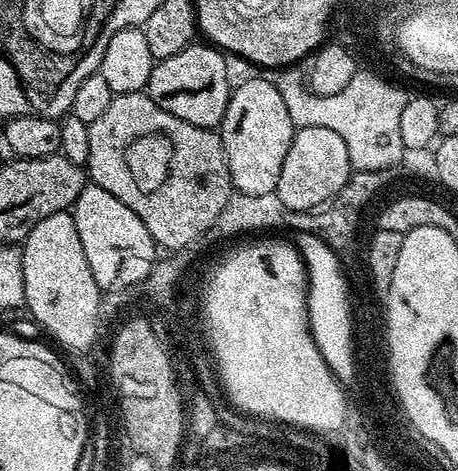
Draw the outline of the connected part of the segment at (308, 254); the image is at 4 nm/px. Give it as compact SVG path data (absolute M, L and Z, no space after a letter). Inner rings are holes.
M298 231L296 237L297 252L303 258L305 272L308 274L308 325L311 327L312 338L337 381L352 381L356 377L356 336L350 281L344 275L344 265L320 236Z

